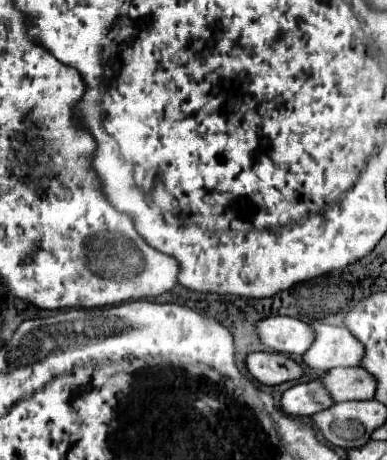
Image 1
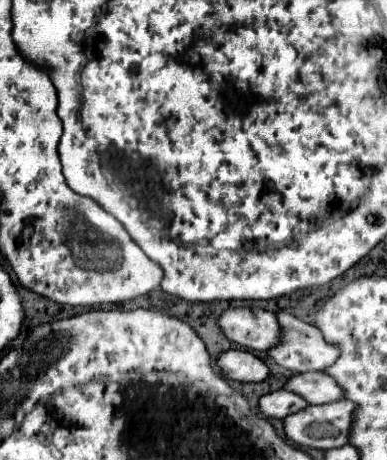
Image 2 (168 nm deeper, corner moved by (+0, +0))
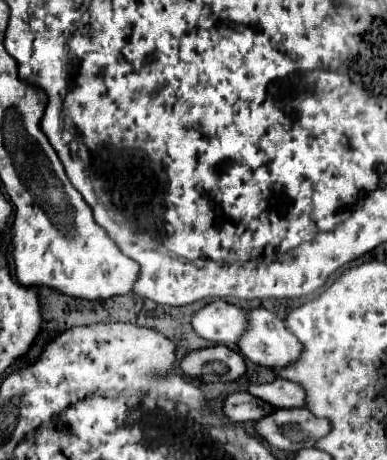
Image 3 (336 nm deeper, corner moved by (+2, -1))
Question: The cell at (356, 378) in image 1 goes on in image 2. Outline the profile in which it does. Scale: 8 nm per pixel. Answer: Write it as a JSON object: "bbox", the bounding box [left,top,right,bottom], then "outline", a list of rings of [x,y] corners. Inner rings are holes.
{"bbox":[285,371,343,405],"outline":[[[309,371],[309,373],[299,373],[287,379],[285,387],[297,395],[301,395],[309,405],[319,405],[319,403],[331,403],[331,401],[339,401],[343,397],[343,393],[339,393],[339,385],[335,385],[335,381],[331,381],[331,377],[327,377],[321,371]]]}

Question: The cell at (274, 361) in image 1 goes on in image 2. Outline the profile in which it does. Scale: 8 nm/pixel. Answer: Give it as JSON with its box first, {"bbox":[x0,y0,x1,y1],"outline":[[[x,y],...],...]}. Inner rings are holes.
{"bbox":[217,349,269,383],"outline":[[[239,349],[221,351],[217,357],[217,367],[225,377],[239,383],[257,383],[269,377],[269,369],[261,359]]]}

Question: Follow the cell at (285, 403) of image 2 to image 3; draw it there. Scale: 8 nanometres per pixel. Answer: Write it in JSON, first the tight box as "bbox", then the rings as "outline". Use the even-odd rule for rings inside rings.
{"bbox":[225,392,277,422],"outline":[[[249,392],[243,394],[231,394],[225,400],[225,414],[233,422],[257,422],[265,414],[271,414],[271,410],[277,410],[275,406],[269,406],[267,402],[261,402],[259,398],[251,396]]]}

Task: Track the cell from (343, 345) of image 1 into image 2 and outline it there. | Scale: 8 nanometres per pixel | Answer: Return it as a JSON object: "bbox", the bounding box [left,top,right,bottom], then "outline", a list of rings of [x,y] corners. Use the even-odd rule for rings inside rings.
{"bbox":[267,311,339,373],"outline":[[[277,311],[275,313],[277,317],[277,323],[281,327],[281,337],[279,337],[279,345],[273,345],[271,349],[267,349],[267,357],[293,371],[293,373],[303,373],[303,371],[323,371],[327,365],[333,365],[335,363],[335,357],[339,353],[335,353],[335,349],[331,349],[327,345],[327,341],[323,341],[323,335],[311,325],[311,323],[305,323],[293,315],[289,315],[287,311]]]}

